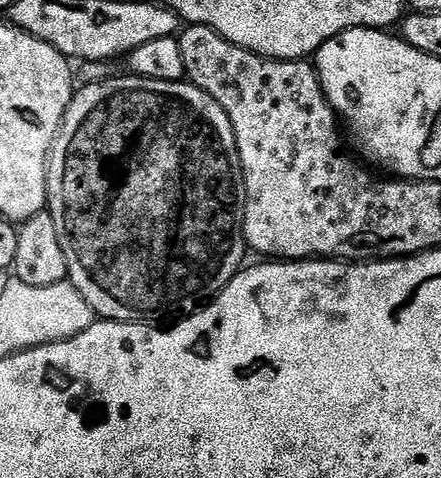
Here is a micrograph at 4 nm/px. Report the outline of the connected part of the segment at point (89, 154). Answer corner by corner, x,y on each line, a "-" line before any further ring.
124,75
100,80
97,84
86,84
74,91
73,100
67,106
67,114
61,123
61,133
57,135
57,141
53,143
53,150
49,154
47,210
51,218
55,218
55,226
59,229
59,243
63,246
63,254
67,254
69,280
101,320
161,322
164,321
161,320
164,316
176,317
200,305
201,296
216,296
241,271
241,259
247,253
245,233
241,231
245,221
245,175
241,169
233,127
223,106
219,106
215,98
188,82
159,82
142,76

